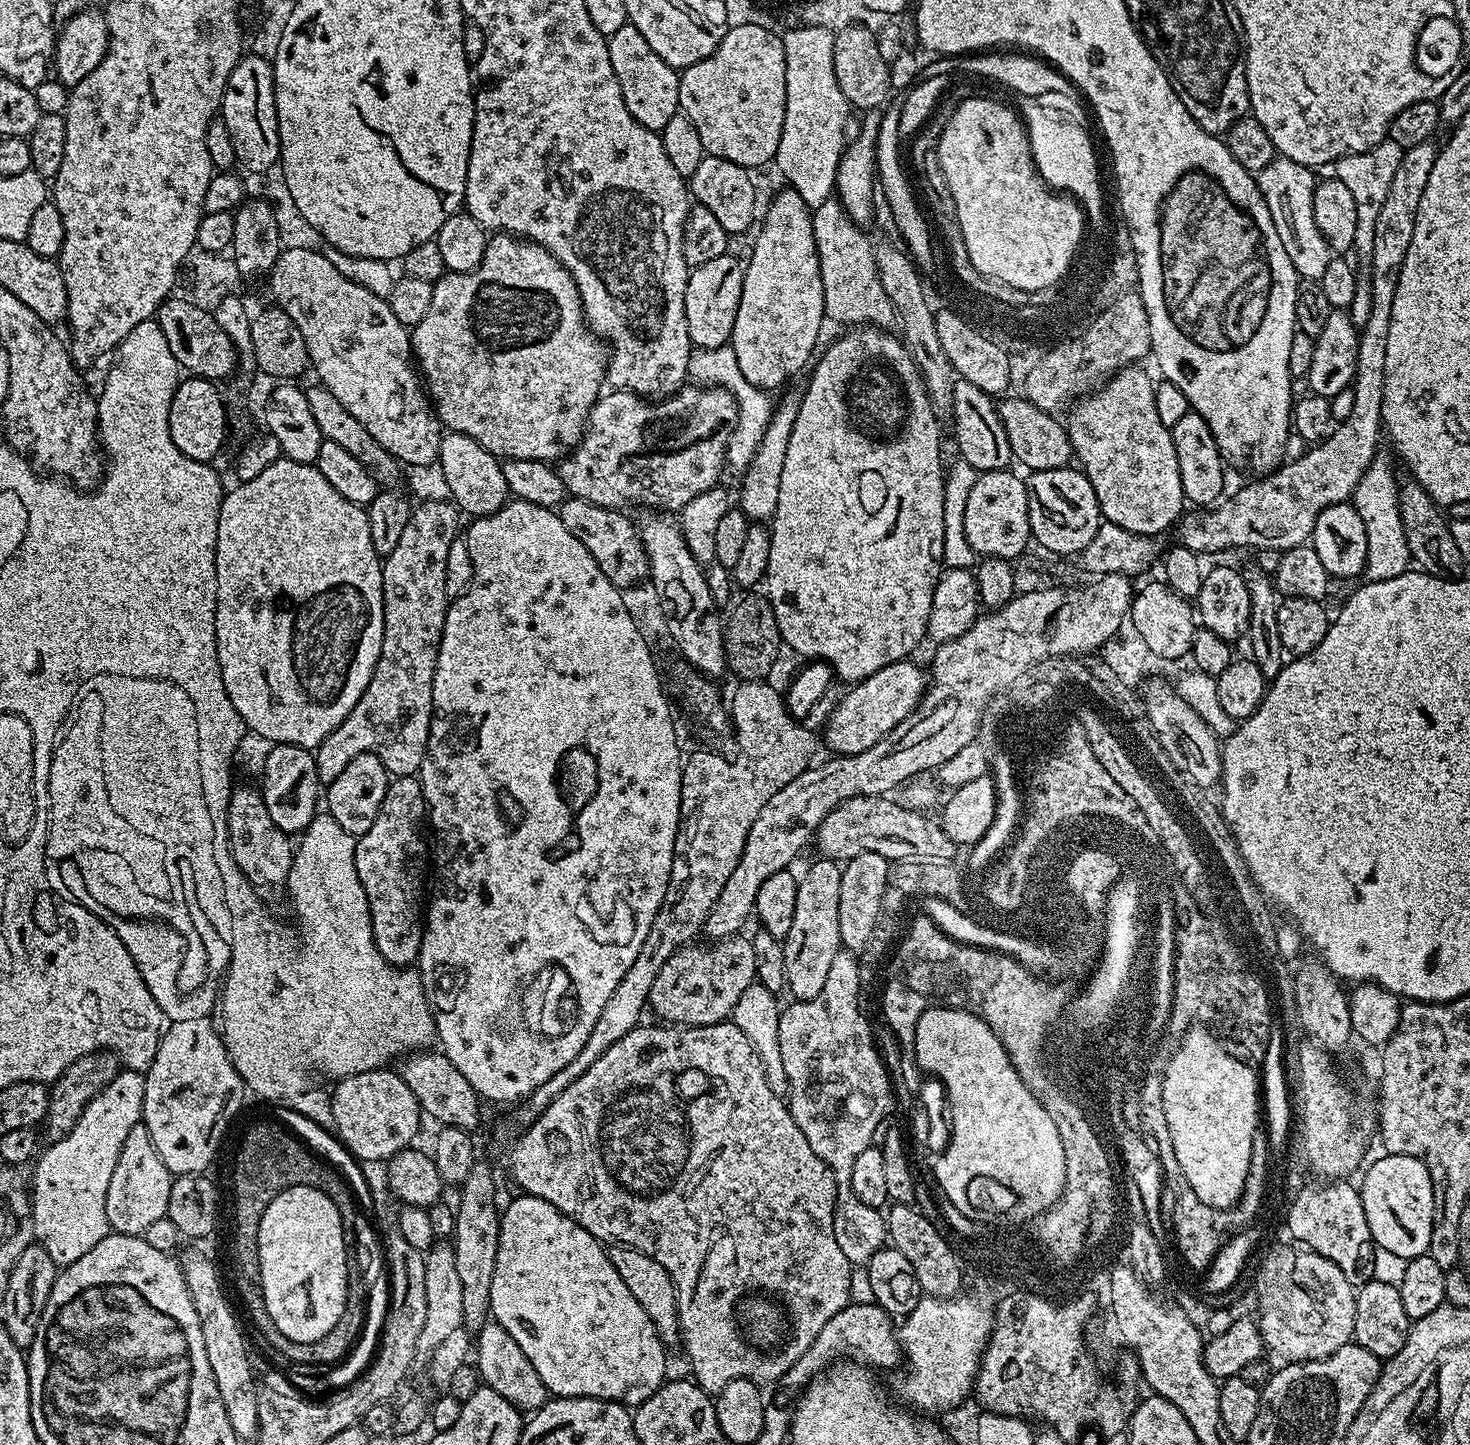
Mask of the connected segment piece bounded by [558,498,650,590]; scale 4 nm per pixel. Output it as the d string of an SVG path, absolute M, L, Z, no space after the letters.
M575 498L565 499L560 505L558 514L562 518L562 526L590 550L590 558L598 562L598 567L614 587L621 590L629 590L635 584L640 584L649 579L650 557L648 549L641 537L639 527L632 524L624 517L623 511L615 508L603 508L594 506L594 502L586 502Z

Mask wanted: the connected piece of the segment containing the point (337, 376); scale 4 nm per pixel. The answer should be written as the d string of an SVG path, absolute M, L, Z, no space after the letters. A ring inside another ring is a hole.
M286 249L281 251L278 262L273 266L266 283L272 287L272 296L276 299L273 300L275 307L285 311L297 324L298 330L301 331L302 338L305 339L305 346L308 347L308 358L311 367L315 368L320 375L320 383L330 390L330 394L334 394L334 398L338 398L338 402L342 402L342 406L346 406L346 410L350 410L350 414L354 414L354 418L358 418L358 422L362 422L362 426L366 426L366 430L370 430L370 434L374 434L374 442L381 444L401 465L426 466L427 464L436 464L440 455L442 425L434 411L433 405L430 403L429 397L426 395L425 389L422 387L421 381L418 379L417 369L410 363L413 350L409 329L405 328L402 322L398 322L398 318L394 318L394 310L390 310L387 299L377 296L366 289L366 287L360 286L358 282L346 278L324 256L323 251L314 249Z

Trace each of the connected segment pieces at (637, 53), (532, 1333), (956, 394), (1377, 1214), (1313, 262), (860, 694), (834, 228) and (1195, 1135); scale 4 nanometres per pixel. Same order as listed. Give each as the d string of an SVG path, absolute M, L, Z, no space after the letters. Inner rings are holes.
M625 22L622 30L607 37L607 41L610 66L614 66L618 86L622 86L626 110L630 110L630 114L634 114L634 118L651 132L663 132L666 122L670 122L670 118L680 112L680 72L662 62L662 58L650 50L650 42L642 38L633 24Z
M520 1194L517 1197L517 1200L509 1202L508 1209L503 1209L500 1217L498 1258L494 1262L494 1282L490 1286L491 1319L504 1327L506 1334L510 1334L510 1338L514 1338L514 1342L518 1342L518 1346L522 1346L522 1354L526 1354L526 1358L530 1358L530 1366L534 1366L534 1370L538 1370L538 1378L542 1378L542 1382L553 1397L589 1396L599 1400L623 1402L628 1406L641 1404L666 1382L666 1375L664 1376L664 1371L668 1368L668 1356L664 1353L666 1345L660 1340L654 1322L650 1318L646 1318L646 1310L642 1310L642 1306L638 1306L634 1294L630 1294L630 1290L626 1290L626 1282L622 1282L622 1278L618 1278L618 1270L614 1270L608 1257L608 1248L601 1241L595 1240L585 1228L578 1226L578 1222L574 1222L569 1216L559 1212L550 1202L527 1194Z
M962 379L952 385L952 432L956 435L959 459L965 460L977 473L1002 472L1013 463L1010 442L1006 442L1006 430L1000 421L1000 414L993 397L988 396L978 386Z
M1387 1154L1381 1157L1381 1160L1374 1161L1372 1165L1369 1163L1363 1169L1364 1181L1359 1181L1358 1184L1362 1206L1366 1210L1366 1222L1370 1222L1370 1234L1377 1249L1381 1253L1389 1252L1390 1255L1397 1256L1400 1262L1407 1262L1415 1256L1425 1255L1432 1247L1432 1230L1438 1219L1438 1193L1427 1166L1418 1158Z
M1277 155L1256 176L1256 185L1266 198L1266 206L1270 210L1270 218L1274 218L1274 227L1278 230L1278 238L1282 238L1282 246L1286 246L1286 254L1290 254L1290 262L1294 262L1297 277L1305 280L1319 281L1326 271L1326 266L1334 257L1326 238L1318 230L1314 218L1314 194L1318 183L1313 169L1302 166L1298 162L1290 162L1290 158Z
M911 659L899 660L893 664L882 666L878 674L870 674L870 678L853 683L845 696L836 701L833 712L822 729L822 740L829 744L837 756L853 756L862 754L862 750L870 750L898 722L902 722L920 704L924 694L926 672Z
M829 197L822 206L812 212L813 234L815 250L820 264L822 288L824 290L825 317L830 321L844 326L873 326L888 328L895 323L893 304L882 287L881 278L878 276L876 253L873 241L869 241L863 233L864 230L851 220L840 201Z
M1199 1038L1193 1045L1179 1046L1175 1049L1176 1053L1172 1056L1172 1061L1168 1065L1163 1065L1164 1081L1158 1084L1162 1096L1162 1106L1164 1107L1166 1122L1169 1124L1170 1138L1174 1148L1174 1154L1178 1156L1178 1163L1182 1168L1184 1180L1190 1182L1190 1190L1198 1194L1198 1199L1206 1202L1206 1206L1215 1208L1233 1208L1240 1201L1240 1195L1244 1192L1246 1178L1252 1171L1252 1147L1254 1146L1254 1134L1258 1131L1258 1125L1262 1120L1262 1091L1261 1081L1258 1079L1258 1072L1251 1063L1244 1063L1227 1051L1225 1045L1219 1039Z

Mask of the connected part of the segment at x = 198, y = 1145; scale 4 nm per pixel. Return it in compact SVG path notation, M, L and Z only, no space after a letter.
M207 1017L171 1021L161 1035L154 1062L145 1072L146 1093L142 1122L150 1131L159 1156L174 1176L199 1175L208 1170L230 1122L239 1112L244 1096L246 1097L244 1080L229 1058L221 1033L210 1023L212 1022Z

